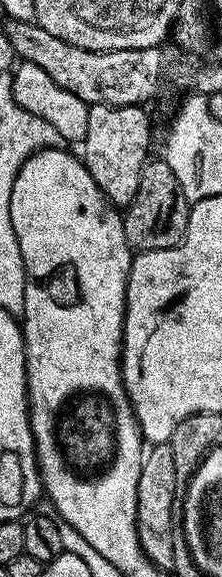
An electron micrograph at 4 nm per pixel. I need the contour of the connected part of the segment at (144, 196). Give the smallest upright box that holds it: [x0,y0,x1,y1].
[122,160,189,251]

